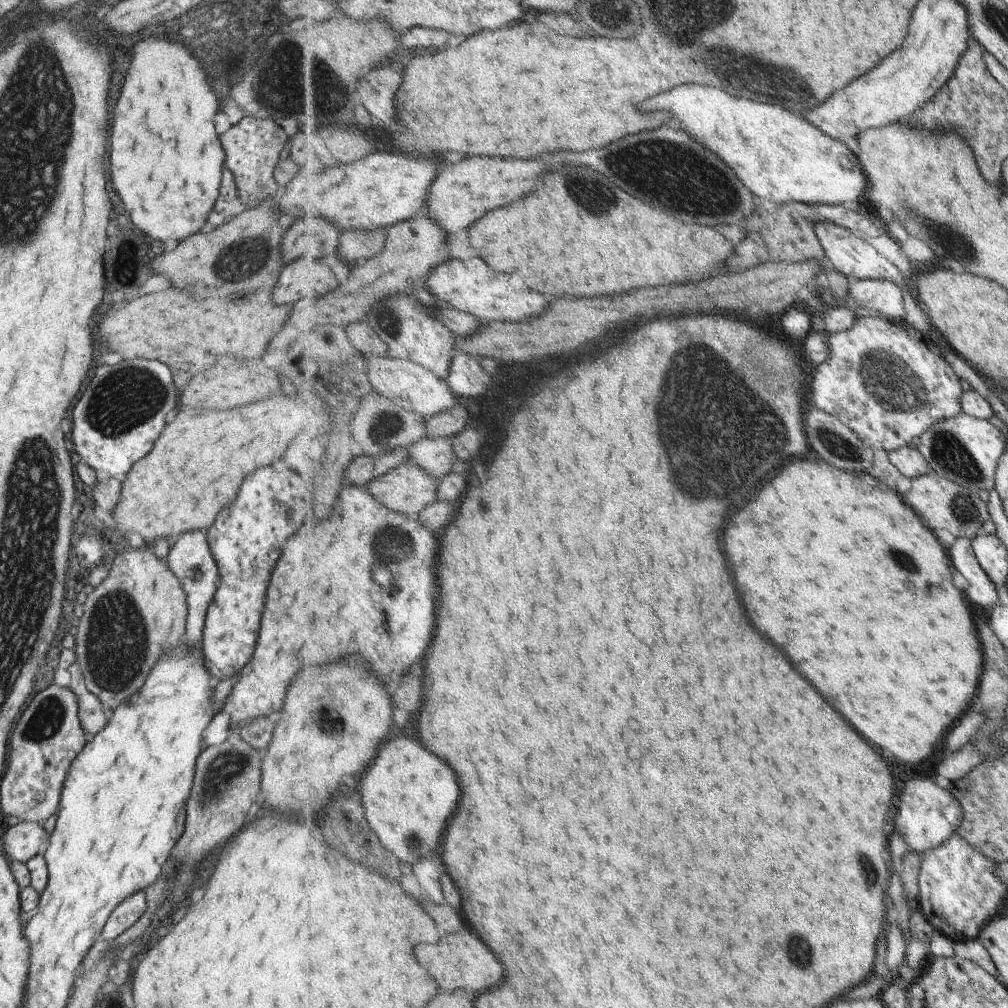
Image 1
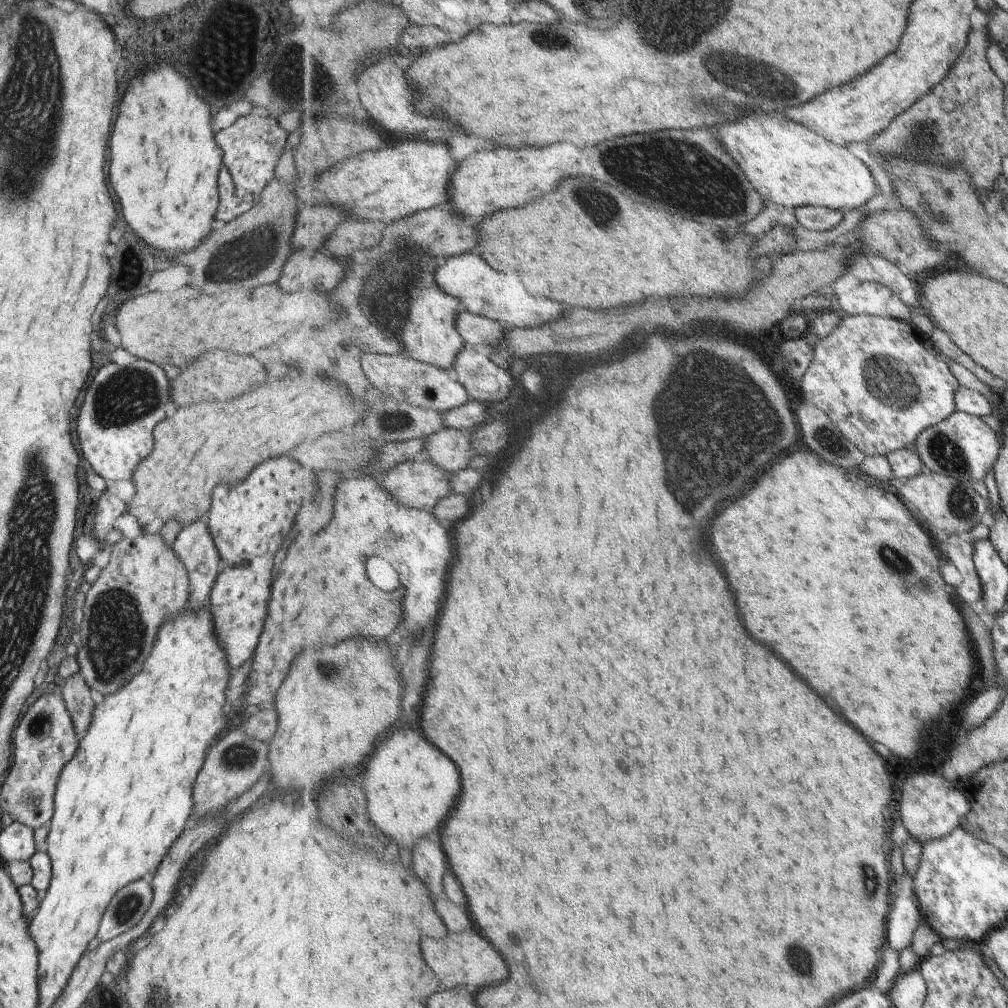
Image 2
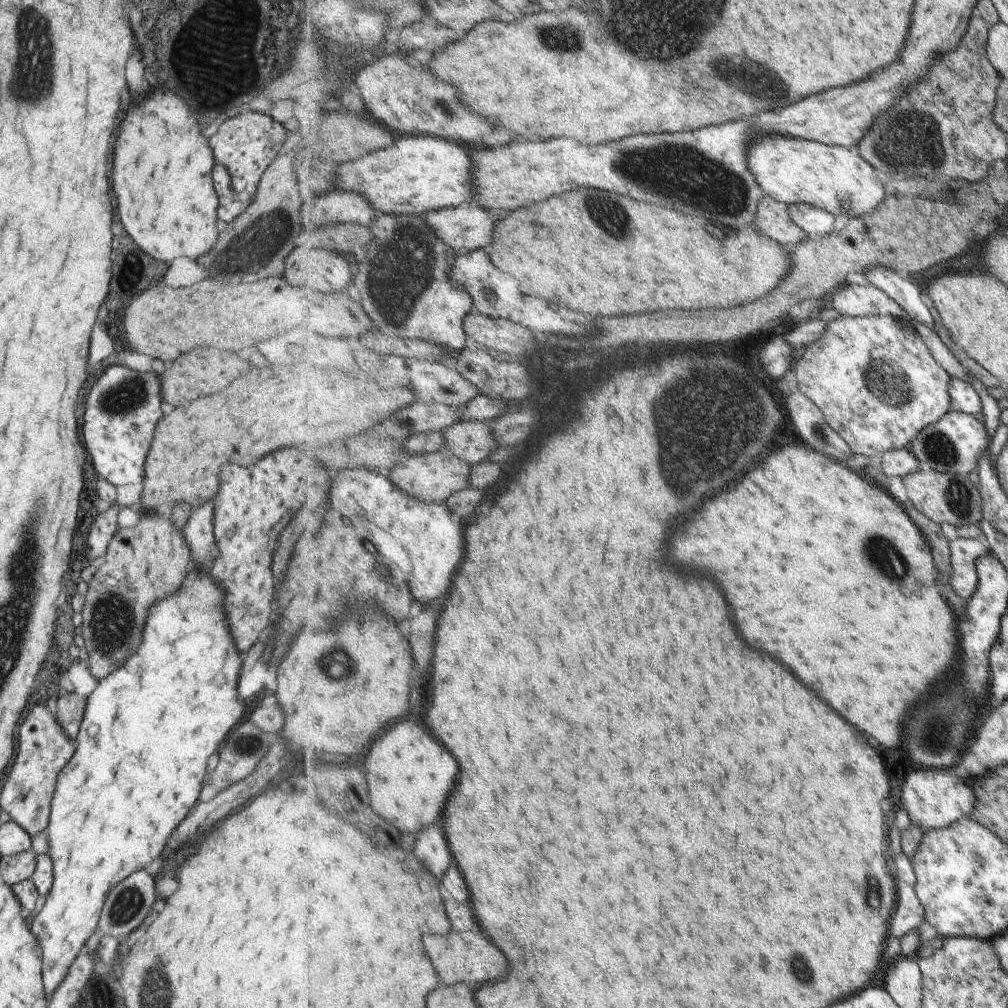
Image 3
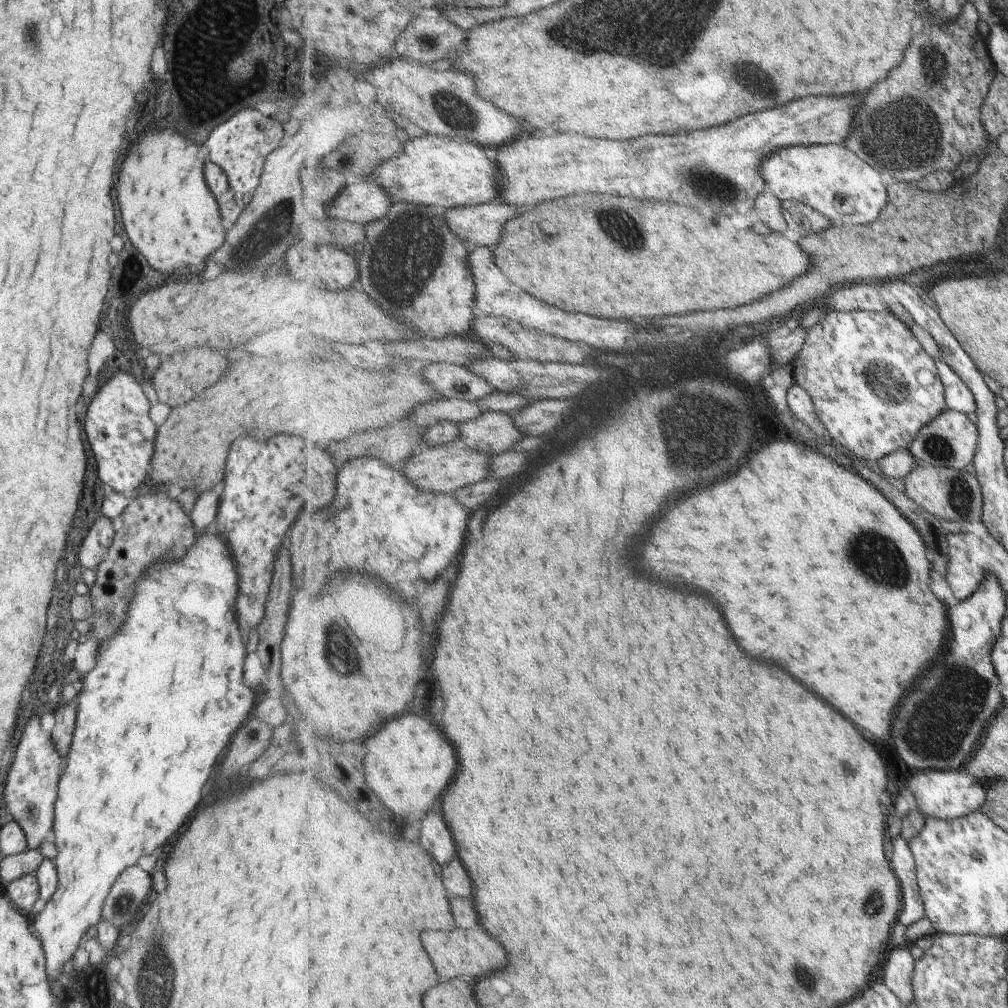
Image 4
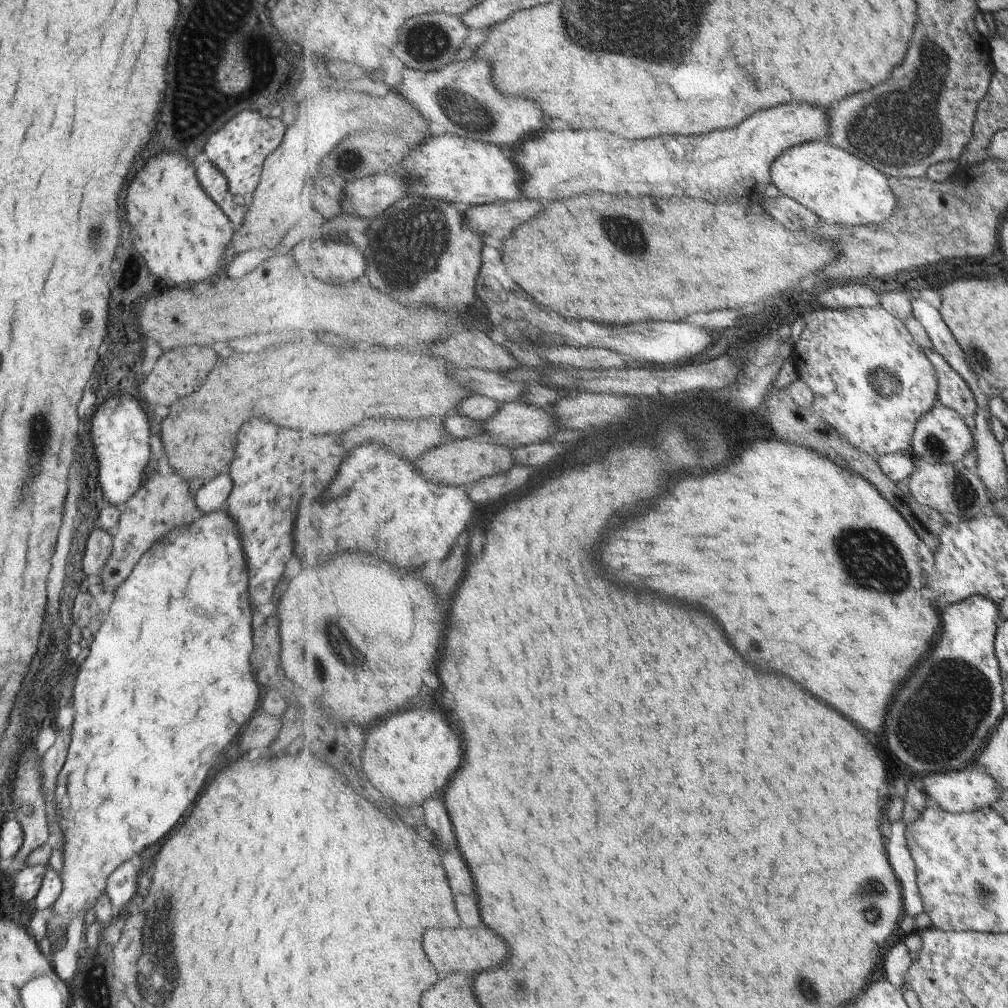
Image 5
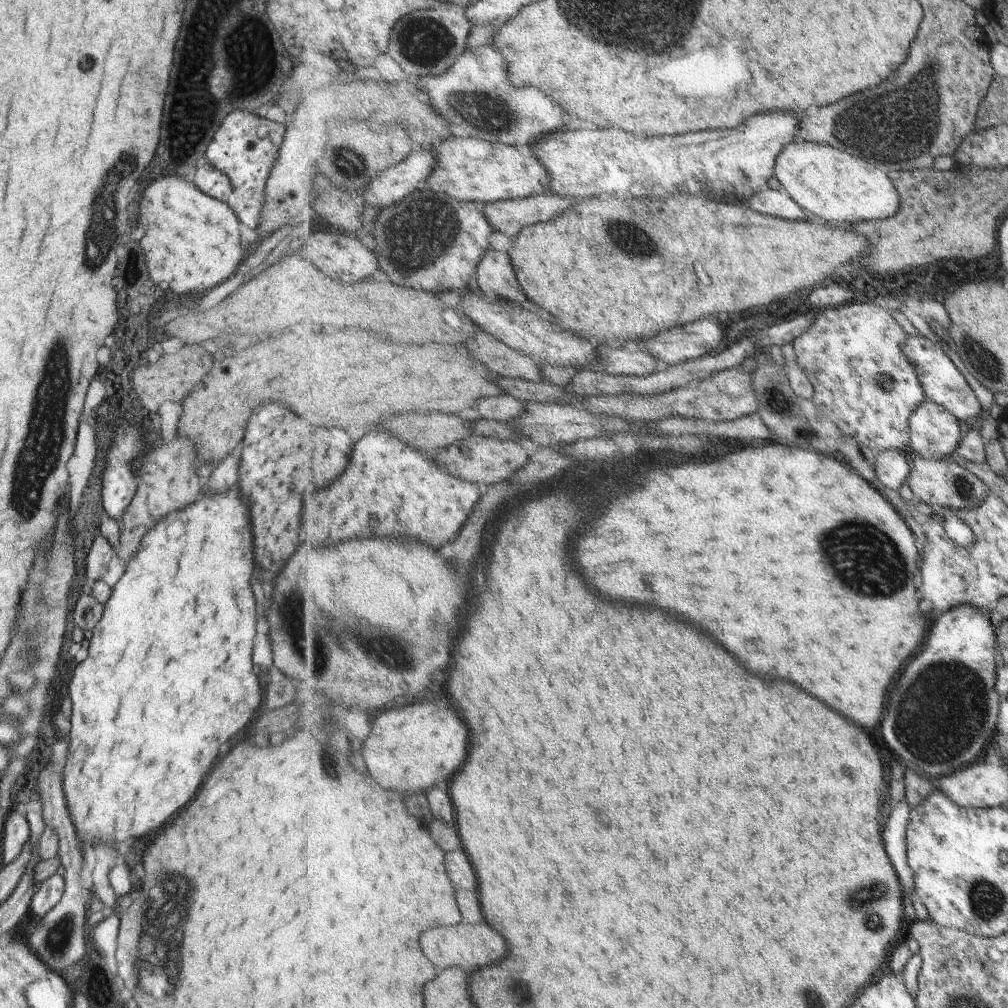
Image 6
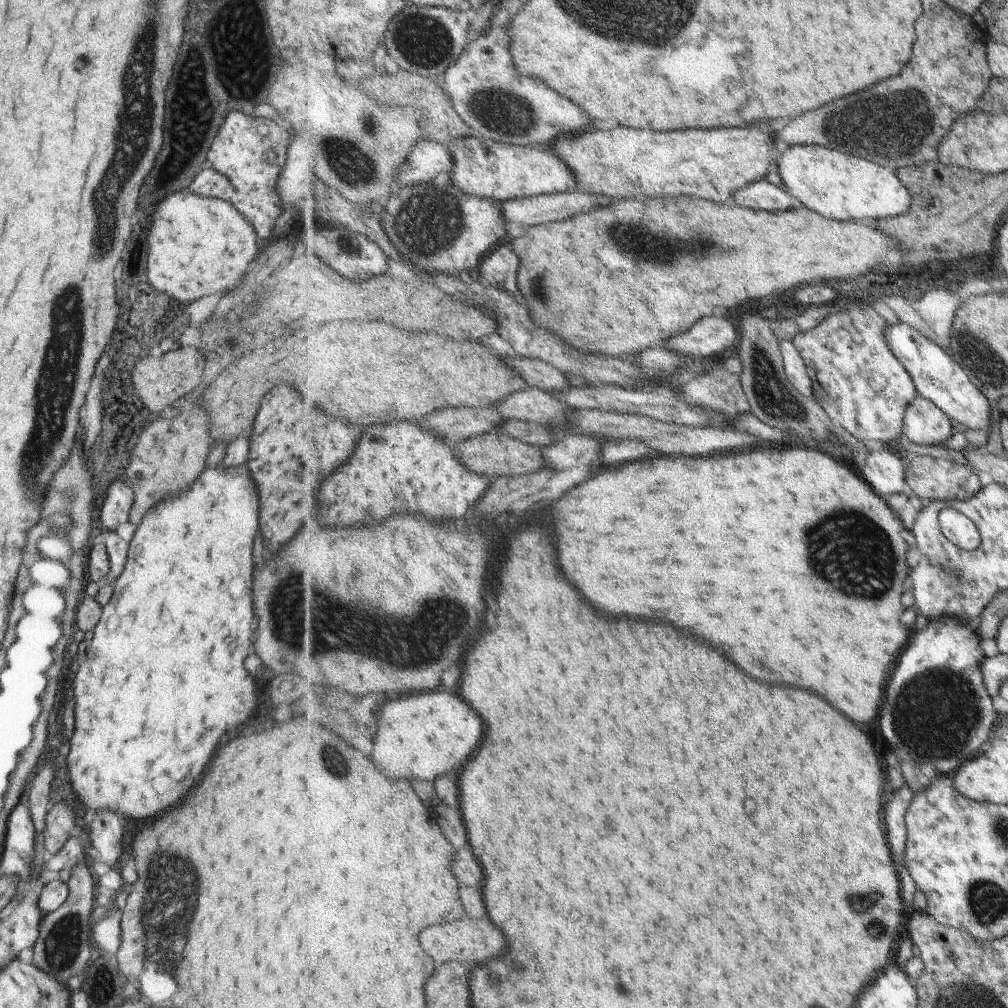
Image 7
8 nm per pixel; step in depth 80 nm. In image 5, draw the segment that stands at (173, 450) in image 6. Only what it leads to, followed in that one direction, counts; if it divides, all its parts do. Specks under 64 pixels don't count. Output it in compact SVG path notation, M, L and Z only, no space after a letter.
M155 472L151 480L147 479L145 486L141 484L135 494L123 504L118 515L119 528L117 534L112 537L111 554L99 572L103 580L103 593L113 593L129 575L141 554L159 538L163 538L175 528L191 526L191 522L199 518L199 512L195 508L195 500L187 494L187 480L179 480L177 474L161 476Z

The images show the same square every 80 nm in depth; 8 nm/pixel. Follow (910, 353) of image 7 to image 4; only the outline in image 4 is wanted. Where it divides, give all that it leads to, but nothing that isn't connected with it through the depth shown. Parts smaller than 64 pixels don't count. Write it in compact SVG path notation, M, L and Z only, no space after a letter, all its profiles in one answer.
M938 360L939 374L944 382L947 408L965 414L971 414L976 409L974 396L967 383L945 361Z

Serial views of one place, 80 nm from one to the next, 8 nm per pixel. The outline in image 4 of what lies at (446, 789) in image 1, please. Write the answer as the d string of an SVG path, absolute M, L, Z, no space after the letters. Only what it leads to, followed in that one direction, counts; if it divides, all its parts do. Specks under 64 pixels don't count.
M413 714L387 720L363 744L362 770L367 787L395 816L418 827L435 810L441 794L459 770L455 748L429 718Z

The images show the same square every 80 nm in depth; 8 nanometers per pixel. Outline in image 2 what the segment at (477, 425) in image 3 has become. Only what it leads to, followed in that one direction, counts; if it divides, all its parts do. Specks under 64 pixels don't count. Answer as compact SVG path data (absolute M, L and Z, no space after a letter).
M442 428L435 434L423 438L425 457L438 464L448 473L466 469L469 460L476 455L467 430Z

